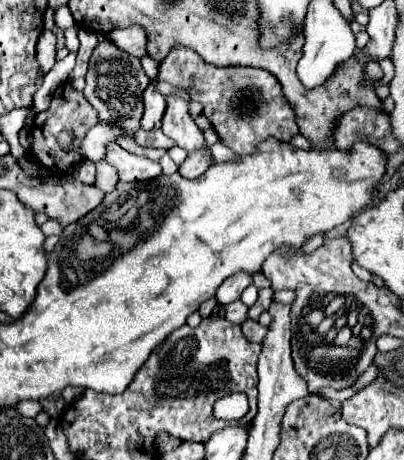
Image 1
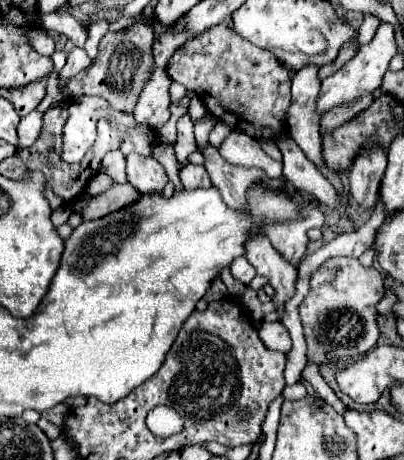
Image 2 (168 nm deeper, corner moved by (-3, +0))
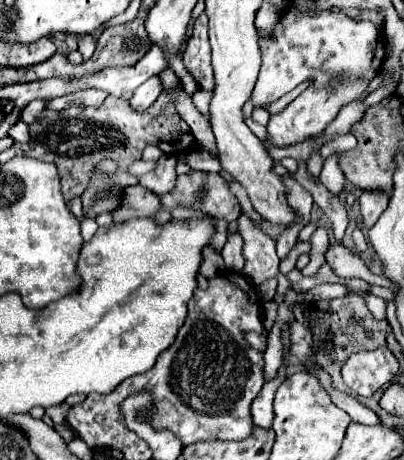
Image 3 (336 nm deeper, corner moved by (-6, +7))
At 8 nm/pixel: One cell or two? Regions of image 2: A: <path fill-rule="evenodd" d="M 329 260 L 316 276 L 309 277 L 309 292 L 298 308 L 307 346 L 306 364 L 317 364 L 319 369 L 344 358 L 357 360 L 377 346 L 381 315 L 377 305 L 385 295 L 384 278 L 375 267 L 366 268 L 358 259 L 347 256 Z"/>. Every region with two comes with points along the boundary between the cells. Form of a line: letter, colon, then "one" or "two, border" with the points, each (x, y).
A: one

